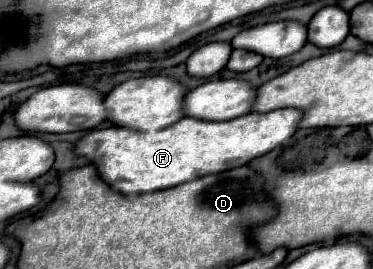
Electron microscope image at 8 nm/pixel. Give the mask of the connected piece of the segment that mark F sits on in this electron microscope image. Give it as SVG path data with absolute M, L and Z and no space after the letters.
M277 109L269 113L249 113L241 119L229 119L229 123L201 123L201 119L181 119L161 131L133 131L127 127L105 127L89 131L77 145L77 155L87 157L97 165L99 175L119 193L151 193L171 189L181 183L193 181L201 175L229 171L233 167L247 165L255 157L261 157L285 139L289 139L303 115L297 109Z

